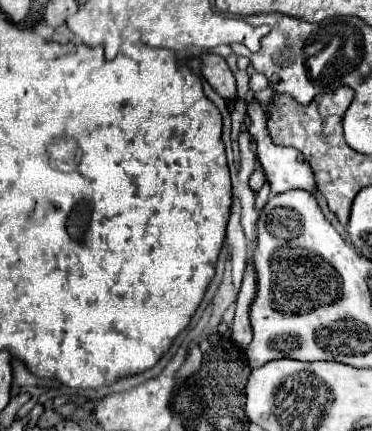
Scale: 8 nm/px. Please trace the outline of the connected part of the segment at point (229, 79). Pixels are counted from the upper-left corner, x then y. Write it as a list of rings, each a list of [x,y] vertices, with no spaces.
[[[203,53],[201,55],[201,73],[223,99],[235,99],[237,97],[235,77],[221,55]]]

